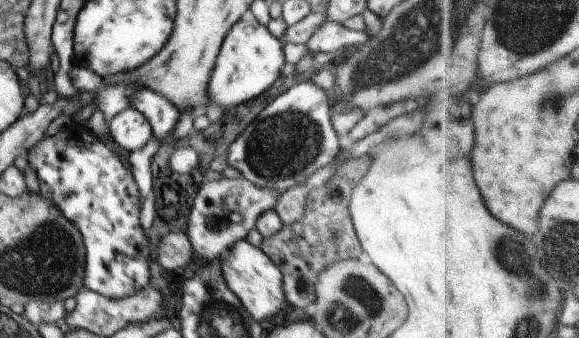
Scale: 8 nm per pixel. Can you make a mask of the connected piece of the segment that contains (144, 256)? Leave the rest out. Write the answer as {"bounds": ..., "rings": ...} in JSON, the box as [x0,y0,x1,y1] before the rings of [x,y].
{"bounds":[27,124,153,298],"rings":[[[73,124],[62,128],[57,134],[50,137],[42,138],[36,146],[34,146],[28,153],[27,158],[30,167],[37,175],[39,183],[39,192],[44,199],[55,203],[58,211],[62,214],[65,220],[68,220],[79,232],[85,247],[85,276],[83,277],[83,287],[99,293],[106,297],[123,298],[130,297],[137,291],[150,286],[150,272],[149,263],[153,247],[150,244],[149,236],[140,224],[140,192],[139,188],[133,178],[130,169],[126,169],[123,162],[117,155],[109,150],[109,146],[105,145],[94,133],[79,124]]]}

